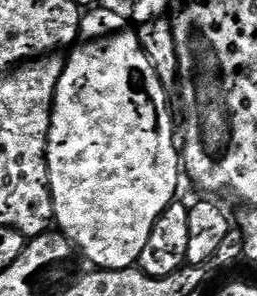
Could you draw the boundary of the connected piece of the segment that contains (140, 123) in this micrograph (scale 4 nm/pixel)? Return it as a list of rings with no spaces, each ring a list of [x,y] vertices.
[[[133,29],[118,30],[115,34],[102,34],[91,42],[84,42],[66,59],[66,67],[56,88],[54,111],[50,117],[46,159],[50,173],[50,195],[54,198],[54,222],[57,229],[76,247],[77,253],[79,250],[91,262],[89,264],[91,267],[100,270],[128,270],[138,266],[138,257],[140,252],[144,252],[144,244],[148,244],[148,236],[152,236],[156,220],[160,220],[162,213],[168,209],[171,202],[175,201],[177,195],[174,193],[178,190],[178,173],[180,175],[183,173],[184,166],[180,161],[179,143],[178,146],[174,143],[174,114],[170,111],[169,100],[166,99],[167,87],[158,75],[152,60],[144,52],[142,42]]]

